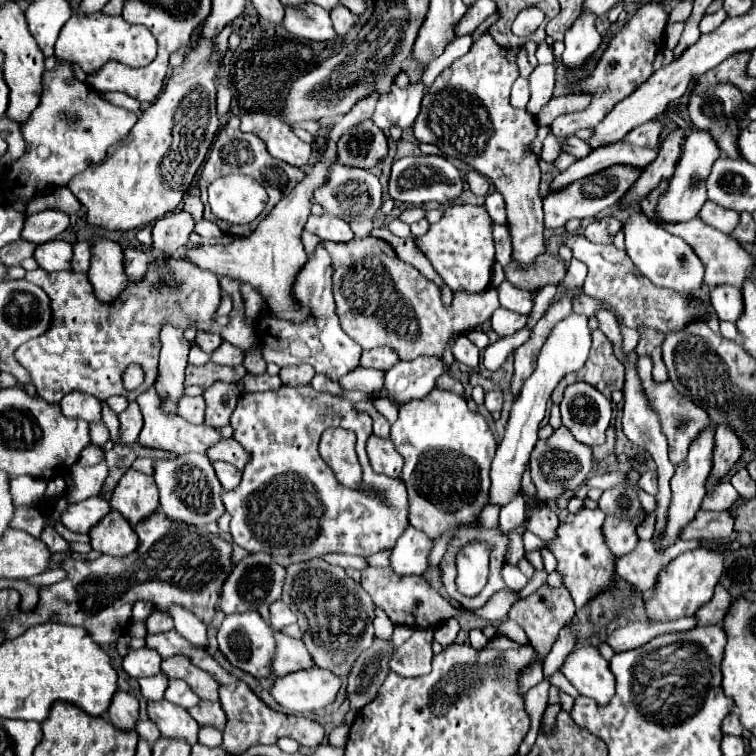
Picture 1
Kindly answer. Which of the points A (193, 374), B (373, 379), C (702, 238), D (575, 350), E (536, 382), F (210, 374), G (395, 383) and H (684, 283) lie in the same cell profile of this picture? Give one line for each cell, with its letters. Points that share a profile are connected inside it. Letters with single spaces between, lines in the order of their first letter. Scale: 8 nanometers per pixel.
A F
B
C
D E
G
H

